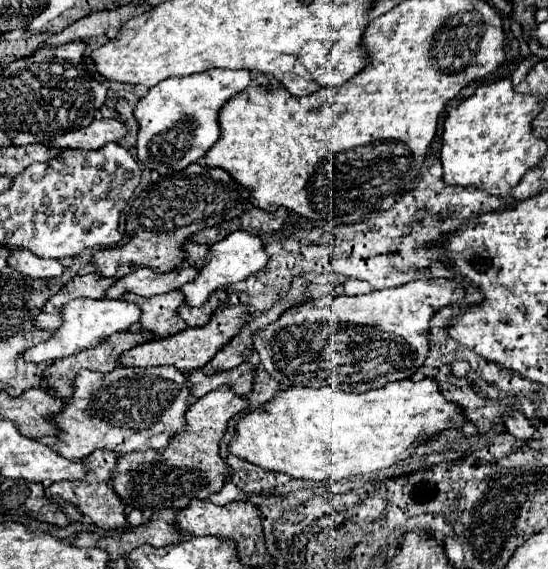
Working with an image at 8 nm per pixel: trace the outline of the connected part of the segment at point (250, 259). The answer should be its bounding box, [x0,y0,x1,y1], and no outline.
[181,229,269,307]

